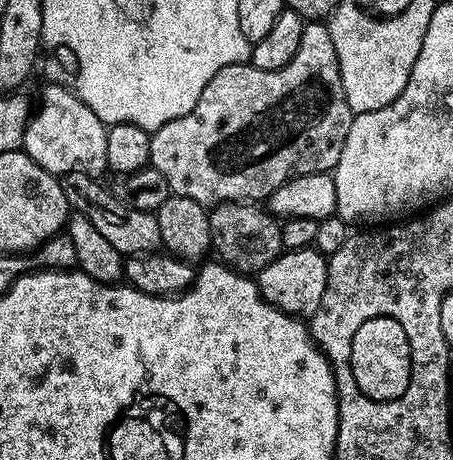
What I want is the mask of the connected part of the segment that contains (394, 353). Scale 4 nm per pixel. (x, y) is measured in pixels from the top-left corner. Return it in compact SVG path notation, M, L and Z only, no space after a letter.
M371 318L358 329L357 336L351 346L351 368L354 369L354 377L358 387L364 395L371 400L384 402L396 400L409 389L412 380L412 358L410 357L410 341L405 329L393 318Z

